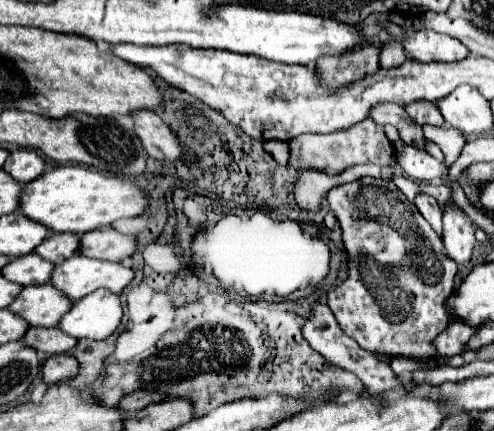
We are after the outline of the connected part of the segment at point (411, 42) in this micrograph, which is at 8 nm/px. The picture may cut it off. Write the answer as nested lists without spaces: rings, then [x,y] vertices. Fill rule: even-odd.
[[[418,31],[416,35],[404,41],[404,49],[412,59],[422,63],[430,63],[430,61],[454,63],[470,55],[468,47],[464,47],[458,39],[440,35],[436,31]]]

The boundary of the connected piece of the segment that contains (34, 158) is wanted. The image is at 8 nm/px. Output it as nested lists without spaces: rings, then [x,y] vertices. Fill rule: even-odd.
[[[14,149],[14,151],[10,151],[8,159],[2,165],[2,169],[8,171],[8,175],[12,175],[22,185],[36,179],[38,175],[42,175],[44,167],[46,167],[46,163],[32,149]]]

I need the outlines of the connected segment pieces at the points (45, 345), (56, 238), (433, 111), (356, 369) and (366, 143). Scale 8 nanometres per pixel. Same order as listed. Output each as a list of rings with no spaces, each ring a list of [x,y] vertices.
[[[30,327],[22,341],[36,349],[38,353],[48,353],[48,355],[56,355],[56,353],[64,353],[68,349],[72,349],[76,345],[76,339],[60,333],[56,327],[54,329],[40,329],[40,327]]]
[[[52,233],[48,239],[44,239],[44,243],[40,243],[34,249],[34,253],[56,265],[56,263],[62,263],[64,259],[72,257],[78,251],[78,241],[80,241],[80,235]]]
[[[416,101],[404,109],[420,125],[424,125],[424,123],[442,125],[444,123],[444,117],[440,117],[440,111],[436,109],[436,103],[432,103],[432,101]]]
[[[316,303],[314,305],[312,315],[302,325],[302,335],[308,341],[308,345],[312,349],[316,349],[322,357],[326,357],[332,365],[338,365],[338,367],[354,373],[364,383],[364,391],[368,391],[368,393],[380,393],[380,391],[392,391],[392,389],[398,391],[398,389],[403,388],[396,375],[394,375],[390,364],[378,363],[376,353],[364,351],[356,341],[352,341],[348,335],[340,333],[340,327],[338,327],[332,311],[324,303]]]
[[[364,119],[354,127],[340,129],[326,135],[298,135],[290,141],[290,167],[300,171],[304,167],[316,167],[316,171],[324,171],[326,175],[338,175],[346,167],[360,163],[376,163],[376,165],[392,165],[394,163],[394,147],[386,139],[384,129],[376,125],[372,119]]]

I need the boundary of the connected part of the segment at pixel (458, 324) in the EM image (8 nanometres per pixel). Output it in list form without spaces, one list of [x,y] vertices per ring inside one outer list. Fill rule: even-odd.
[[[452,319],[452,323],[442,331],[440,337],[436,337],[436,349],[440,355],[458,355],[466,351],[464,347],[468,341],[476,335],[478,327],[466,325],[462,319]]]

